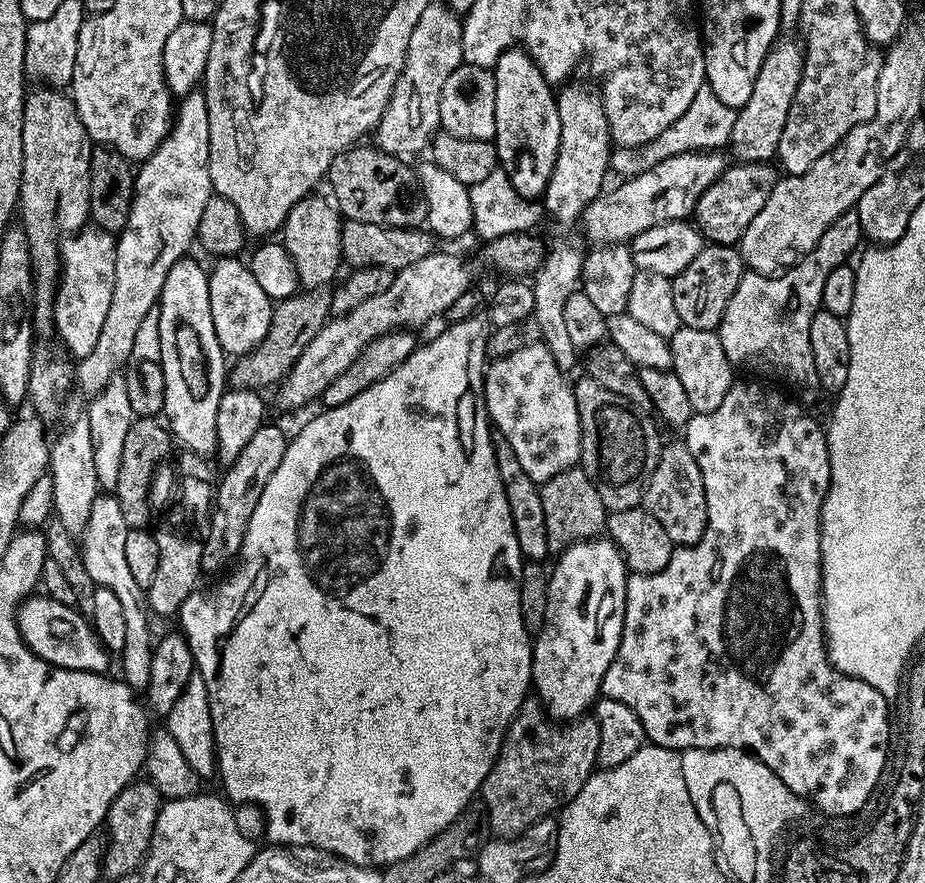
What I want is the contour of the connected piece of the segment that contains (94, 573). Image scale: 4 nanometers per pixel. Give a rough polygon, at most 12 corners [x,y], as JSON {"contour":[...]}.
{"contour":[[100,494],[78,547],[86,574],[126,618],[122,679],[150,683],[145,589],[126,563],[126,518]]}

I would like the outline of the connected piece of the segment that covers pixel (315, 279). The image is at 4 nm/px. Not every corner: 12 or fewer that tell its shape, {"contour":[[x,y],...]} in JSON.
{"contour":[[309,194],[284,220],[300,287],[327,289],[342,265],[341,213]]}

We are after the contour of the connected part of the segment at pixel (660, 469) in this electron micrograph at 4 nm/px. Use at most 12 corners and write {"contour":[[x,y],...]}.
{"contour":[[683,439],[665,443],[643,507],[676,546],[710,519],[702,470]]}

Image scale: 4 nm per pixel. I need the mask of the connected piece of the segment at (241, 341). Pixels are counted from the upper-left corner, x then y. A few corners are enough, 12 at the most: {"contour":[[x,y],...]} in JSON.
{"contour":[[220,258],[208,272],[210,314],[229,357],[259,346],[273,301],[251,267]]}

